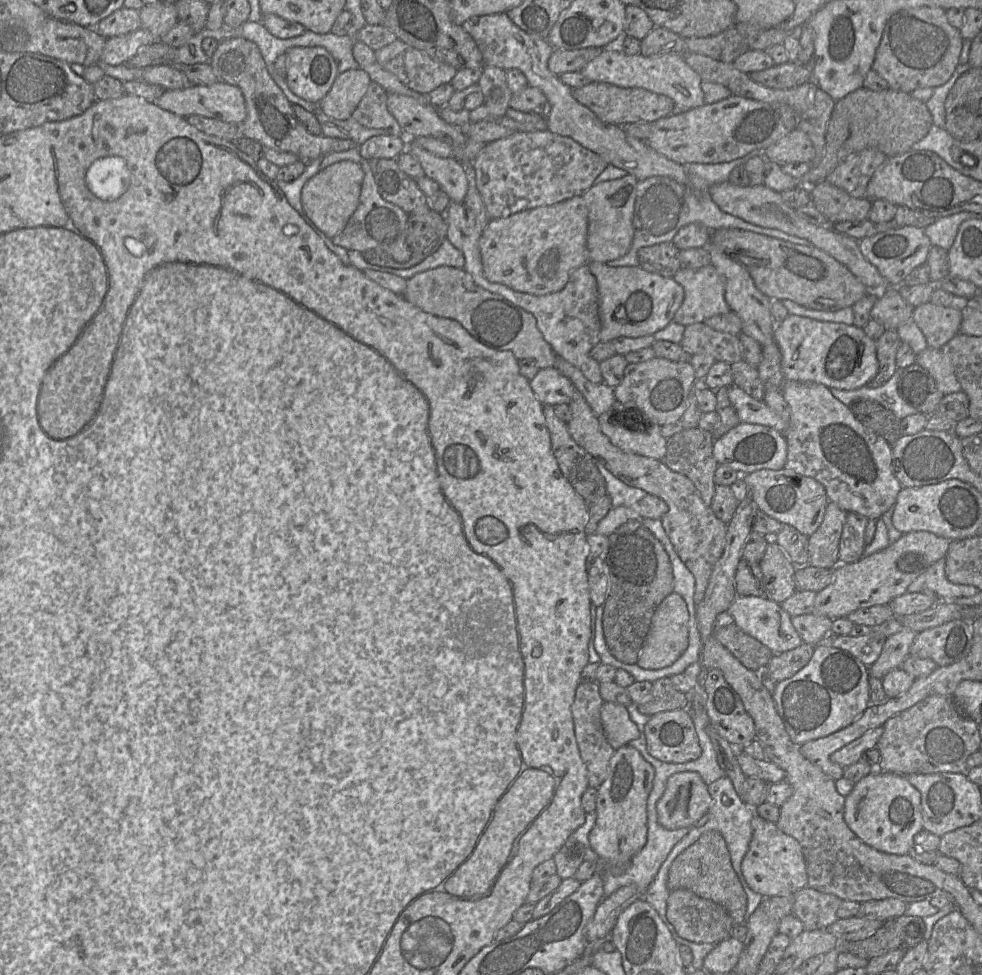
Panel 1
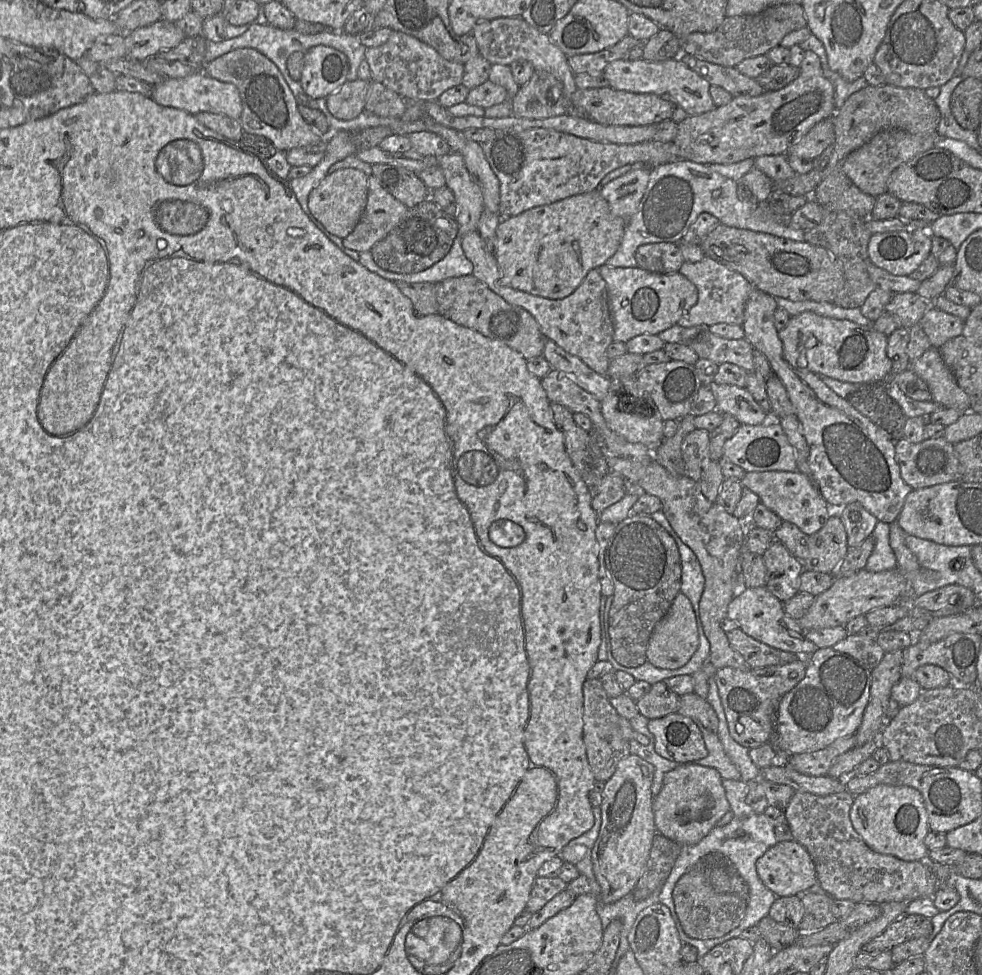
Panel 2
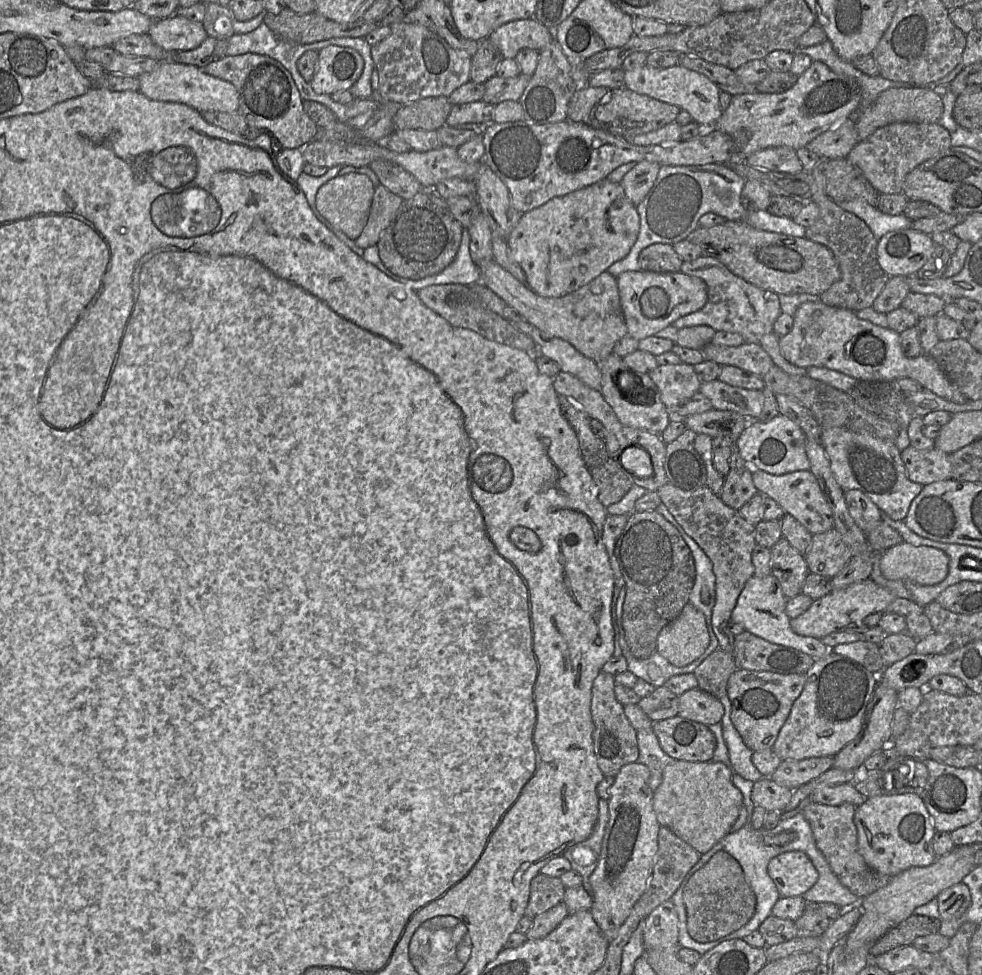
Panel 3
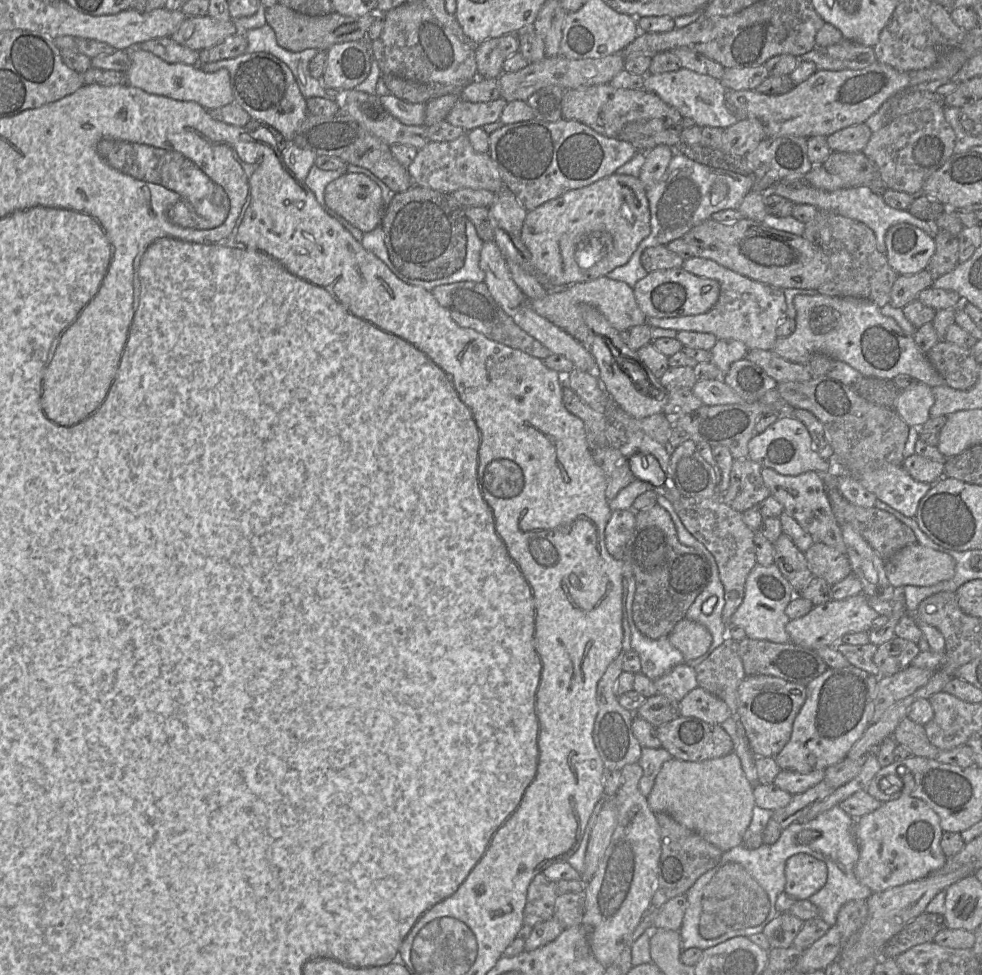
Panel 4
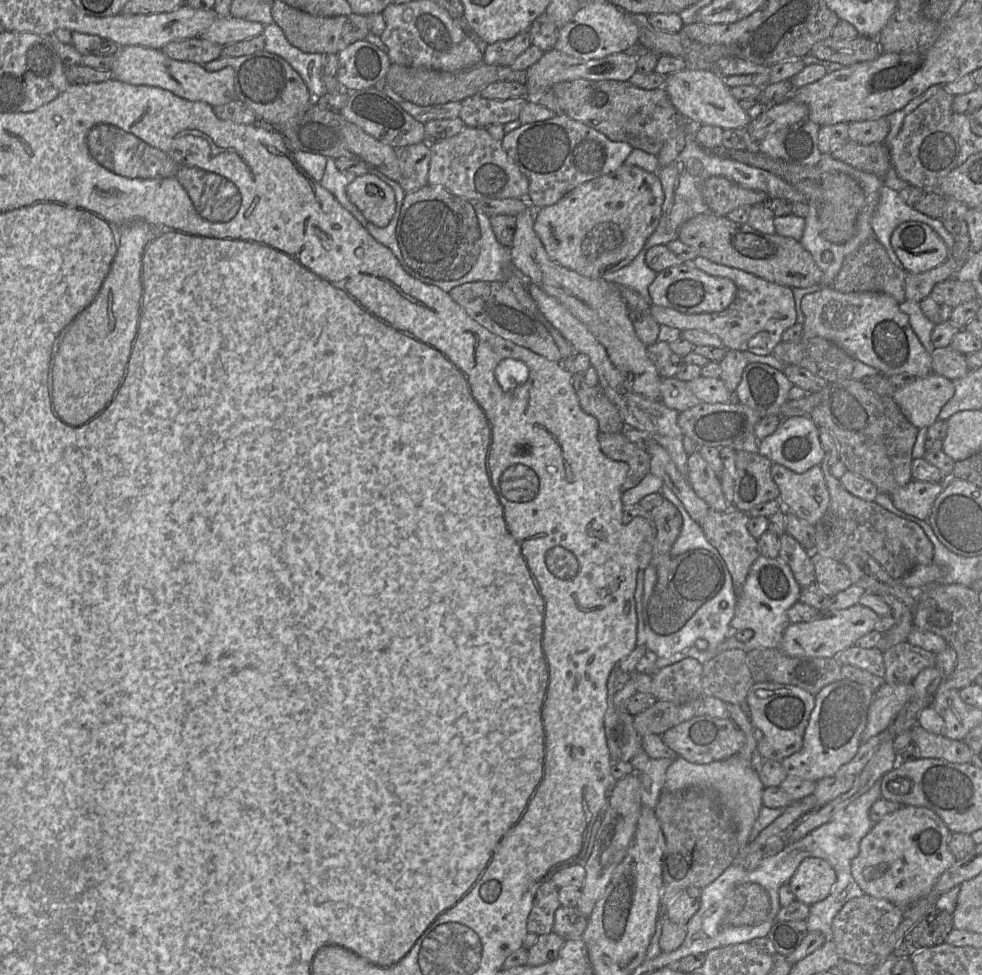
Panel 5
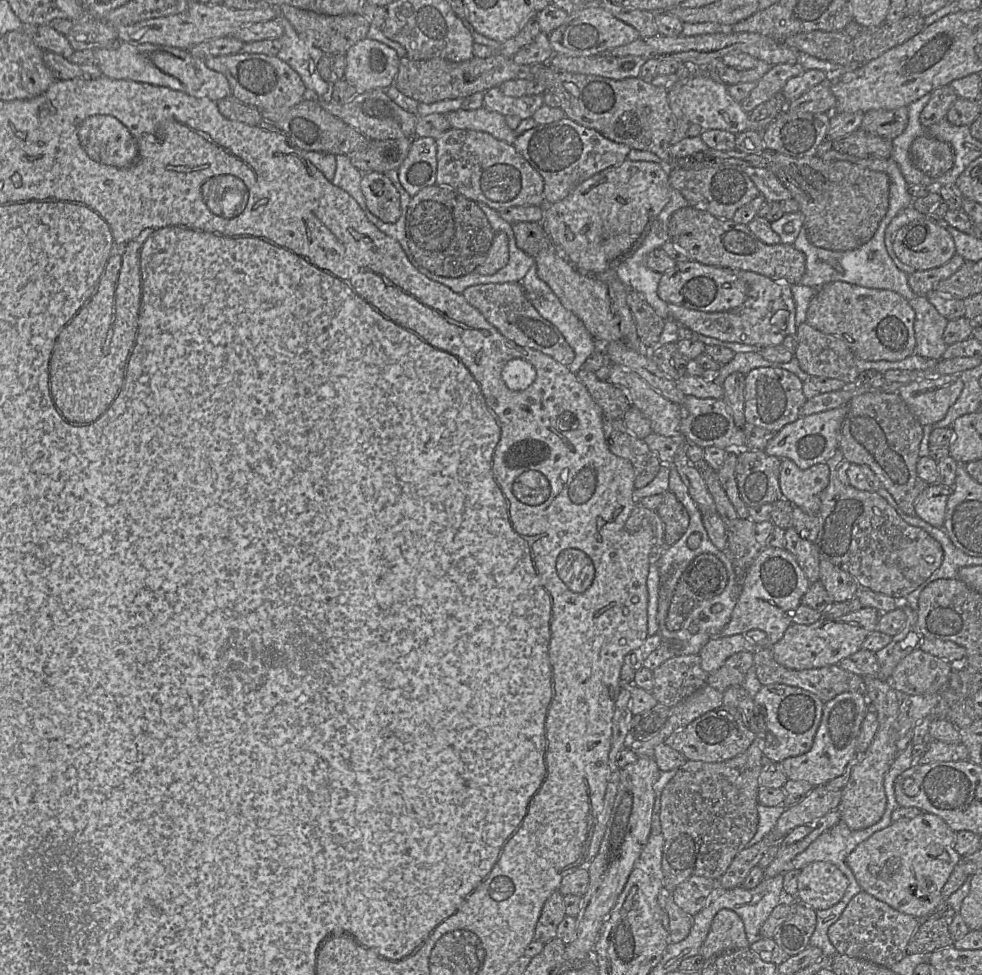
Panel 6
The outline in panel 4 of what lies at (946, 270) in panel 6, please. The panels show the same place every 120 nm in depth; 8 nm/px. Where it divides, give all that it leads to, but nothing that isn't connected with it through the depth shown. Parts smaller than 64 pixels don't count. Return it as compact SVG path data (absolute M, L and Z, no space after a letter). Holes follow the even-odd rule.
M926 269L916 274L899 275L891 288L889 305L902 309L917 300L919 293L930 288L934 280Z

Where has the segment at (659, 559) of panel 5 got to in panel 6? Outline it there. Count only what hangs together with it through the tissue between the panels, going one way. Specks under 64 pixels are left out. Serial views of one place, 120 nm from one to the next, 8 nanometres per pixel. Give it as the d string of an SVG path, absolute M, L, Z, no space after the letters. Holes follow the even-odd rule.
M667 490L657 513L664 524L664 542L671 546L686 532L689 525L689 514L675 494ZM715 555L696 556L681 573L674 588L666 618L667 629L679 630L697 604L720 595L727 584L725 566Z

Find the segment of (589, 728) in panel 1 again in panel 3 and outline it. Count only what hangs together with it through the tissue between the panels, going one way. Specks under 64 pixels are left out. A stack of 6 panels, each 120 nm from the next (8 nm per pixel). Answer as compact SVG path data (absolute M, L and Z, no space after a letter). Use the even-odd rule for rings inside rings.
M600 671L593 681L591 690L594 754L602 773L614 777L624 765L637 762L639 756L637 731L626 717L623 705L615 697L615 685L614 675Z

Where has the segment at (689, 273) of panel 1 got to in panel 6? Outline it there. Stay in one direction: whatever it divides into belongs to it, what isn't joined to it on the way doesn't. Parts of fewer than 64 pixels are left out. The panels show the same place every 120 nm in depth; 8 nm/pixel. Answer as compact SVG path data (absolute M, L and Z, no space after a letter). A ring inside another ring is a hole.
M732 269L732 272L748 286L748 296L742 305L725 312L702 312L669 303L671 318L705 336L763 348L781 345L786 336L797 333L796 305L790 284L776 282L755 272L740 269Z

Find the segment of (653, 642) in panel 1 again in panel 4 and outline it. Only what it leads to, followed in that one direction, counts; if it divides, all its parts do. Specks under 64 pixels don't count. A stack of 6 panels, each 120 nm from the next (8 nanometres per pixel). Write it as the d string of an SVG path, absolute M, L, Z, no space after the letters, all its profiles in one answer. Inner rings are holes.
M684 618L668 634L670 643L686 660L704 655L712 644L712 635L703 625Z

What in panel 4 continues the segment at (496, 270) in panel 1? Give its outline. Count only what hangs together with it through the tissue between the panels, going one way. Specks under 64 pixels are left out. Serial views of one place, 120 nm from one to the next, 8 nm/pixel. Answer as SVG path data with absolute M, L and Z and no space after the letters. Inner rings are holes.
M613 173L590 185L570 190L529 211L523 223L521 238L531 254L533 265L552 286L570 286L605 276L626 264L650 231L647 188L638 177ZM592 238L599 238L601 248L594 245L595 251L588 253L586 245Z

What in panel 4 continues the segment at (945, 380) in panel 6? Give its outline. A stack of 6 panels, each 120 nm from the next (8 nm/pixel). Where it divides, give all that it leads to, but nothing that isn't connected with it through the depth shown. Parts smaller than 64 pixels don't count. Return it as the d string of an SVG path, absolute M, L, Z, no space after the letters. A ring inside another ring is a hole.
M918 382L912 388L901 390L894 409L910 427L921 427L930 418L934 400L932 388Z

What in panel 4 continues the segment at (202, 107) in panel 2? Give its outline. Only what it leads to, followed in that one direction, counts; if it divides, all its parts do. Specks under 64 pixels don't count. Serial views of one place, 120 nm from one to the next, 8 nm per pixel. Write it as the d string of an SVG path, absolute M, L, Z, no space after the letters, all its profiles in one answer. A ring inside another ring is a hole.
M140 48L130 50L130 57L131 65L125 72L126 84L130 86L140 88L150 94L183 101L194 101L206 110L219 108L234 101L230 75L225 68L215 72L204 72L199 65L168 63L155 54Z

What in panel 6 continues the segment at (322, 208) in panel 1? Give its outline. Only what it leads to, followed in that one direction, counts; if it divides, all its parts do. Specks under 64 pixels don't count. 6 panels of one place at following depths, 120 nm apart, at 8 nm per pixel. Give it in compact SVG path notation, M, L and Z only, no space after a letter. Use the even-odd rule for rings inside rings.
M363 173L360 188L368 210L374 216L390 224L398 220L401 215L400 195L384 173Z

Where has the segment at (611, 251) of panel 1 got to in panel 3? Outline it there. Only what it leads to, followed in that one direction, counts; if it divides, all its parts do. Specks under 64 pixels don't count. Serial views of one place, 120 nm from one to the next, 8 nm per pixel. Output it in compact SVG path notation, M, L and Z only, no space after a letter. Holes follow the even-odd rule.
M643 160L623 176L620 184L633 204L637 206L651 190L660 167L656 162Z

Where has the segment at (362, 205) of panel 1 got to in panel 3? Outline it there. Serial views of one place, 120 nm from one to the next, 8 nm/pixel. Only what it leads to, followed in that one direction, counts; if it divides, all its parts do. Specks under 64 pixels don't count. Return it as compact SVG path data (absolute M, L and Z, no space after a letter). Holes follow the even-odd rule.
M383 185L374 186L367 223L356 238L355 244L362 249L376 245L382 232L387 228L399 210L403 199L387 190Z

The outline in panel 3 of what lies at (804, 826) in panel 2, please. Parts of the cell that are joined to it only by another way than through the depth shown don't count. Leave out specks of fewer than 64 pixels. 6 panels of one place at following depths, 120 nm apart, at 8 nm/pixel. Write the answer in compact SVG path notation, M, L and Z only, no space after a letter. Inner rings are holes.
M811 801L802 810L809 822L815 843L839 881L859 899L863 899L885 886L892 877L871 869L860 854L857 829L854 823L856 807L851 803L829 806Z

